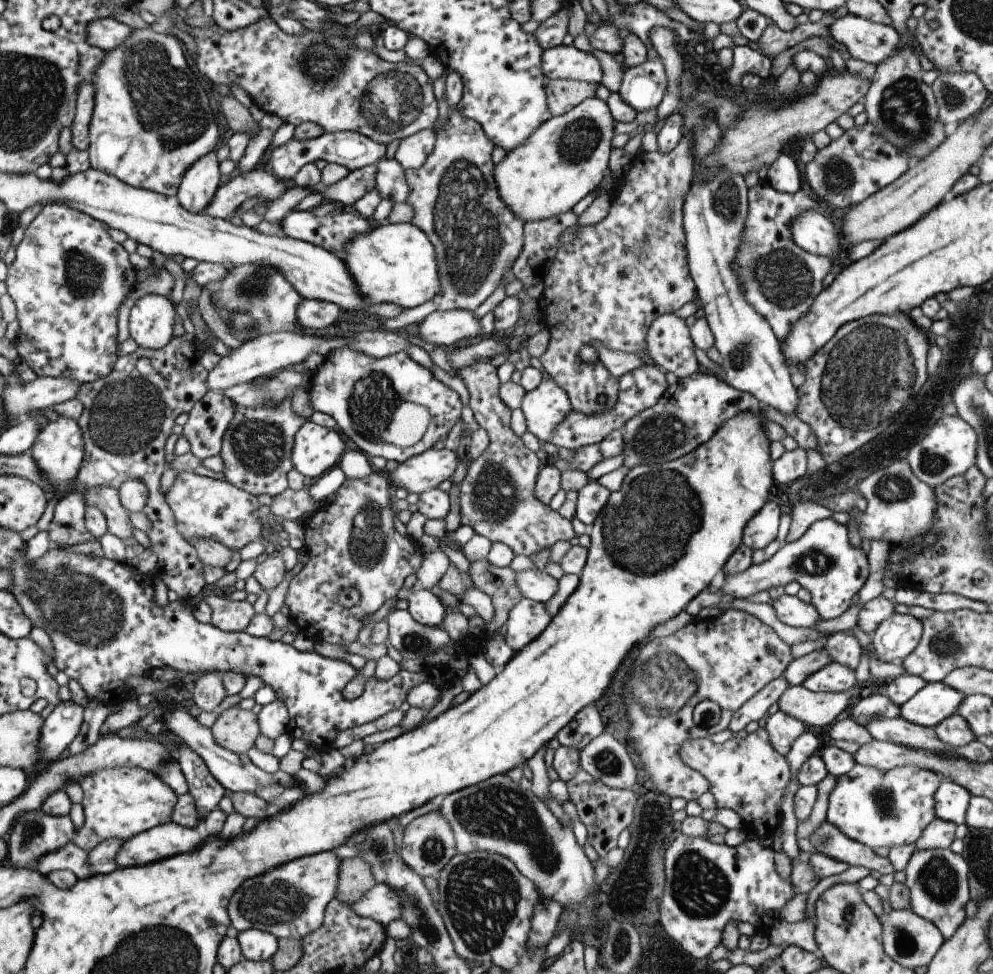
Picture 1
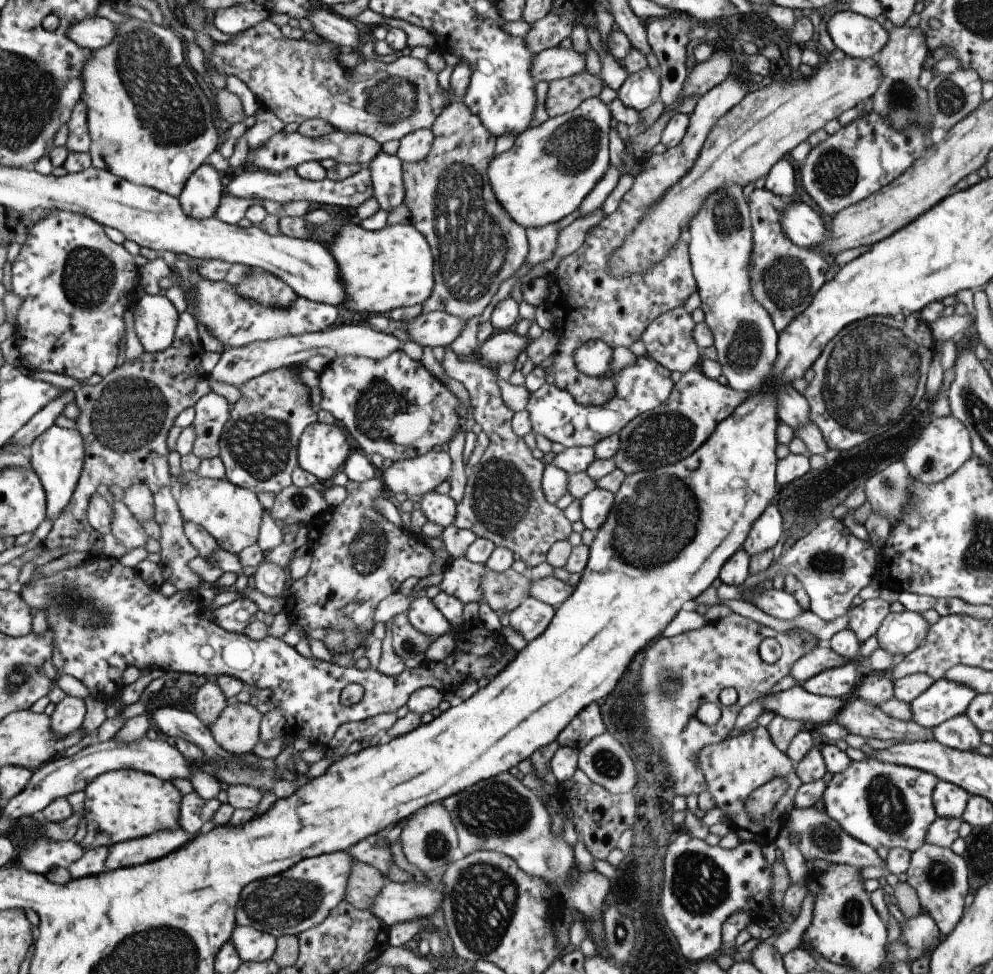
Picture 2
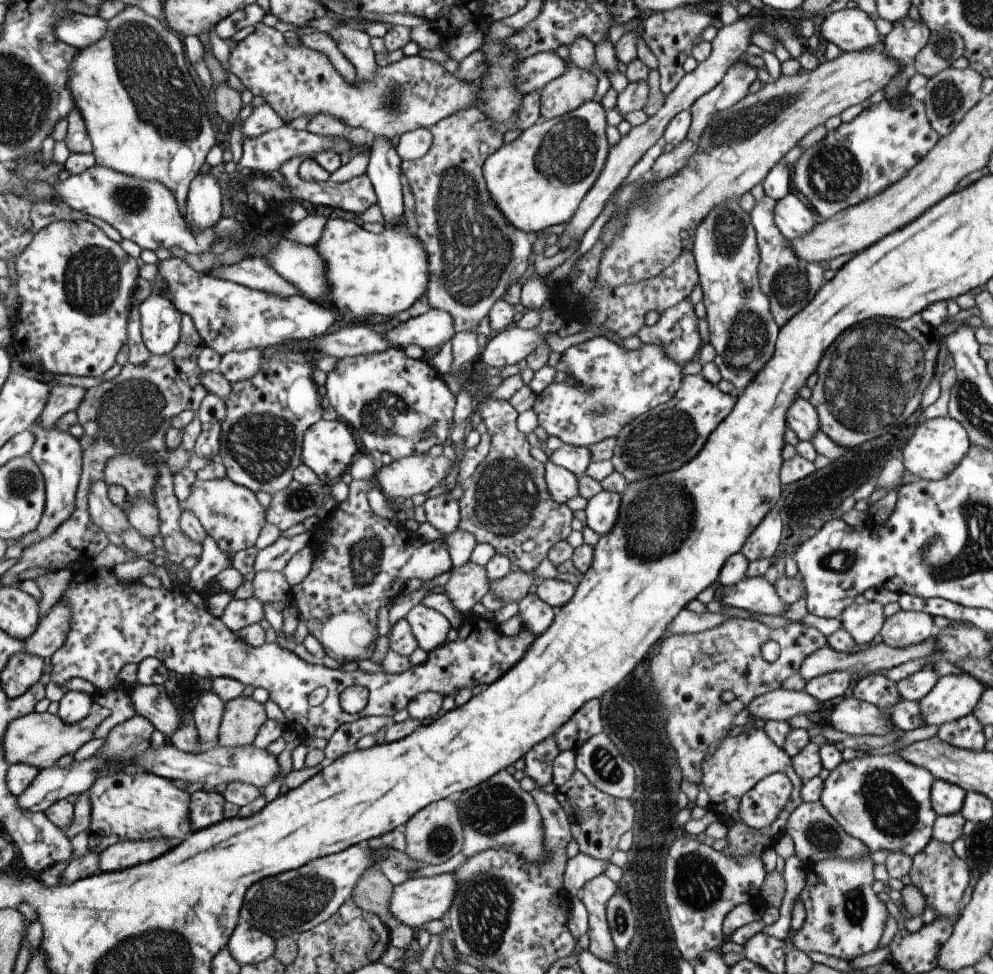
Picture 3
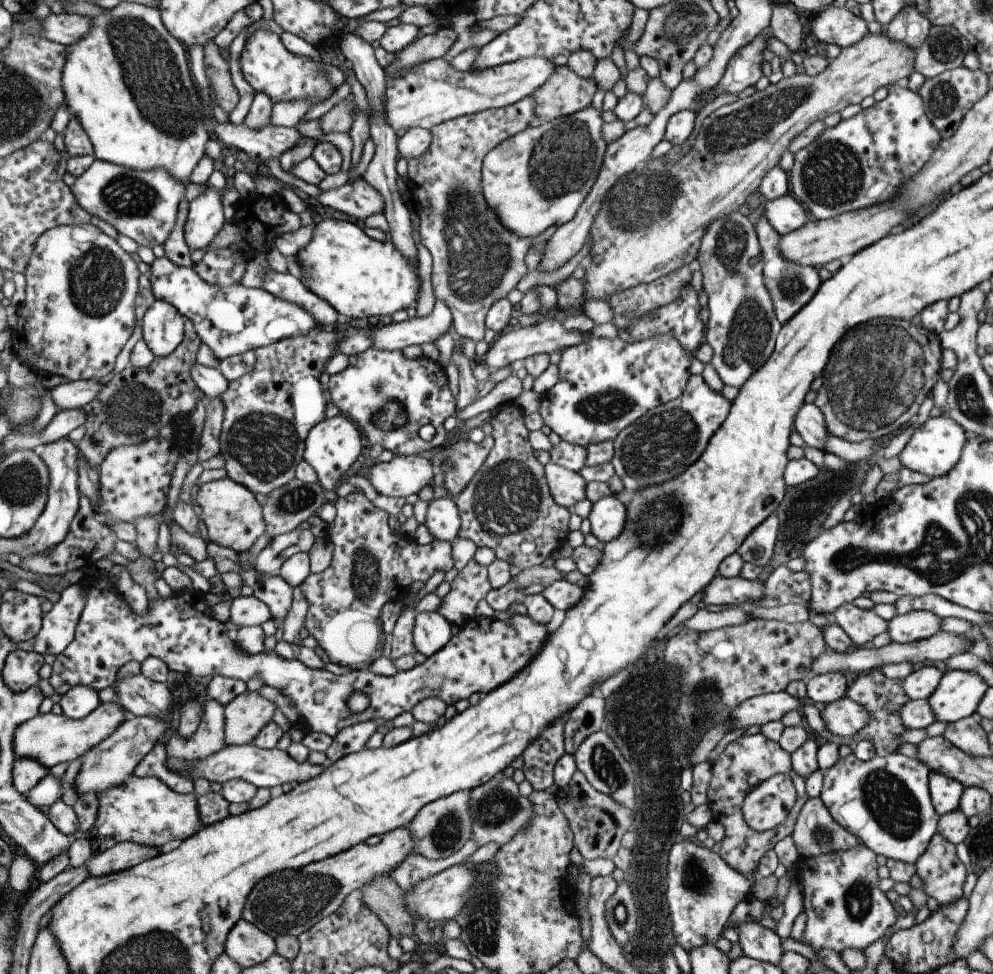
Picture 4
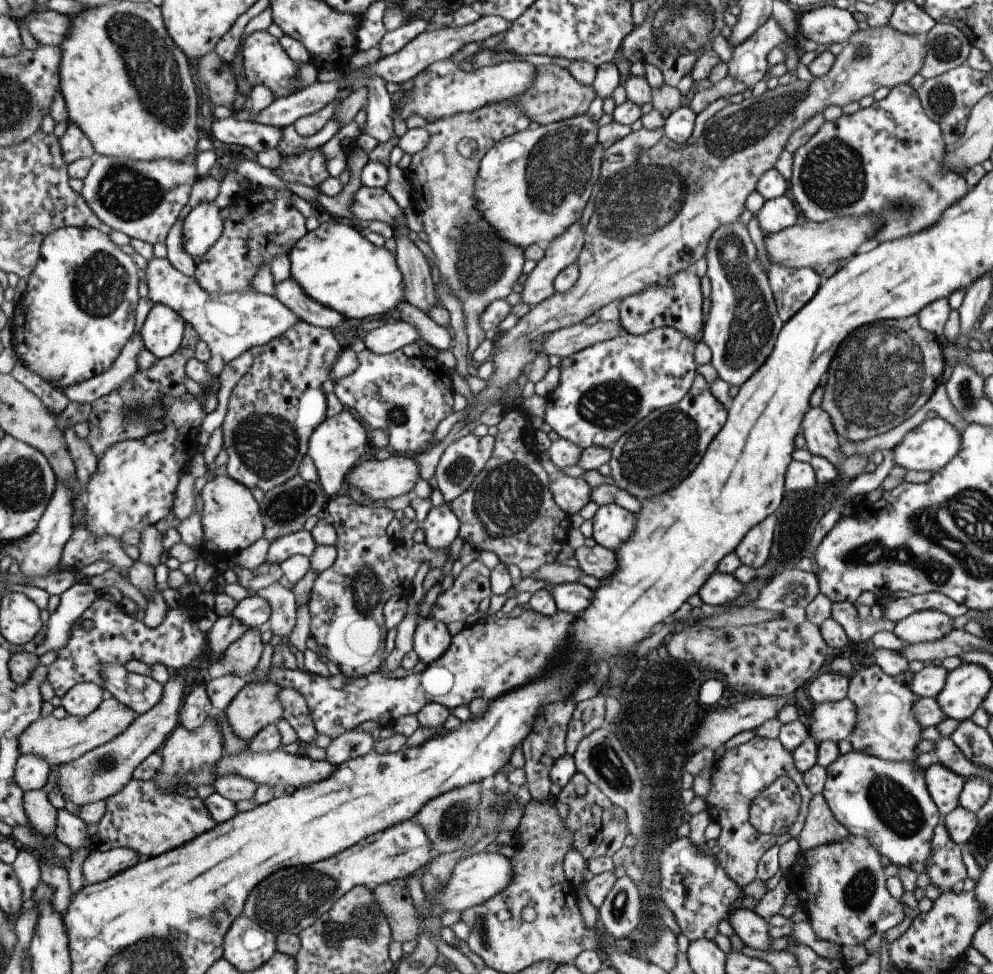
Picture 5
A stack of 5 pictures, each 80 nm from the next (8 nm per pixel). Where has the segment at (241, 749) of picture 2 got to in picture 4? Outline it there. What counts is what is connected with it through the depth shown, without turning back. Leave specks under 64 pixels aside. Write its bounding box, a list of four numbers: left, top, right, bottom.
[223,691,276,744]

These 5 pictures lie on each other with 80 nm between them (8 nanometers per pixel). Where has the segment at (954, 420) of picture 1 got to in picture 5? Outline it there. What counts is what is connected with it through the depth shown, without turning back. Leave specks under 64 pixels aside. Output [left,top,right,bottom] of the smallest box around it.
[892,417,960,472]

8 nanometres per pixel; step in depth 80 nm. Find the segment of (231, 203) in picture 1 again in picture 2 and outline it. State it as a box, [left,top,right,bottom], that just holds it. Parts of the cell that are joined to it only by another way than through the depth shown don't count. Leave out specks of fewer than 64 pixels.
[223,167,372,209]

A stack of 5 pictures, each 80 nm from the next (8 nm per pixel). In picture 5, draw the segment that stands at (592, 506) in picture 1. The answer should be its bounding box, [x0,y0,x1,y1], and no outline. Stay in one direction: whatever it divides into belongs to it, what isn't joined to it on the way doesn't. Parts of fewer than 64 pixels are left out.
[592,505,636,551]

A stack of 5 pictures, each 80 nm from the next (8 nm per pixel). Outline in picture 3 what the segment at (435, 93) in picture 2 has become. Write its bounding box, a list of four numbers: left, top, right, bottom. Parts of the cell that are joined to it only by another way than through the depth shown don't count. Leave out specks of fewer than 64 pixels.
[229,24,479,138]

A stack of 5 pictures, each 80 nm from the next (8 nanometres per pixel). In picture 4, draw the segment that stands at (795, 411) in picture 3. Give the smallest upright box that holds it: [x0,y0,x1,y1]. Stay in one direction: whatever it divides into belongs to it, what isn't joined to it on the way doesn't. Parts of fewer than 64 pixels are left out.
[793,403,829,452]

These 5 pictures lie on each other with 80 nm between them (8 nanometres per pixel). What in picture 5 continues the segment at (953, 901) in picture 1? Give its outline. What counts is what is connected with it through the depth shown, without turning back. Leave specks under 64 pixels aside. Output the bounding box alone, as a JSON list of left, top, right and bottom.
[926,822,965,893]

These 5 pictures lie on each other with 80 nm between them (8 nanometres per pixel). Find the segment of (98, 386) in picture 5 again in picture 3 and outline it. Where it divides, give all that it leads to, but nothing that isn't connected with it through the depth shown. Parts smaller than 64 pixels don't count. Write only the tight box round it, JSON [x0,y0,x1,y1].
[42,385,85,428]

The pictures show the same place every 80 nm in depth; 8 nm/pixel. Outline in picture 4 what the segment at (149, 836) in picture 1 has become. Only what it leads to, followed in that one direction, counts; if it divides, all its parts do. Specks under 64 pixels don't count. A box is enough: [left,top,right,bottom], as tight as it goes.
[84,842,159,877]

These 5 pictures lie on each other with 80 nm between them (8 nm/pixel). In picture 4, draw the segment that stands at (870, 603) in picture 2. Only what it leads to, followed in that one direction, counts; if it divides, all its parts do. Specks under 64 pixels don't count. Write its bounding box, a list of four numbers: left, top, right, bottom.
[831,603,888,647]

